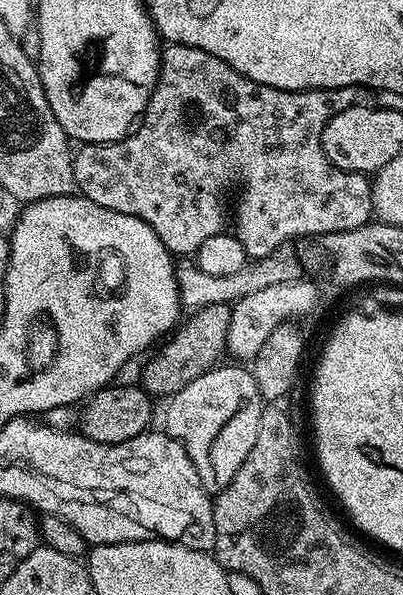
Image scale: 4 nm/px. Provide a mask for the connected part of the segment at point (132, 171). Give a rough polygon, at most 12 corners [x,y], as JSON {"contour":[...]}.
{"contour":[[162,47],[137,128],[74,151],[84,198],[175,256],[372,221],[323,129],[365,86],[278,90]]}

